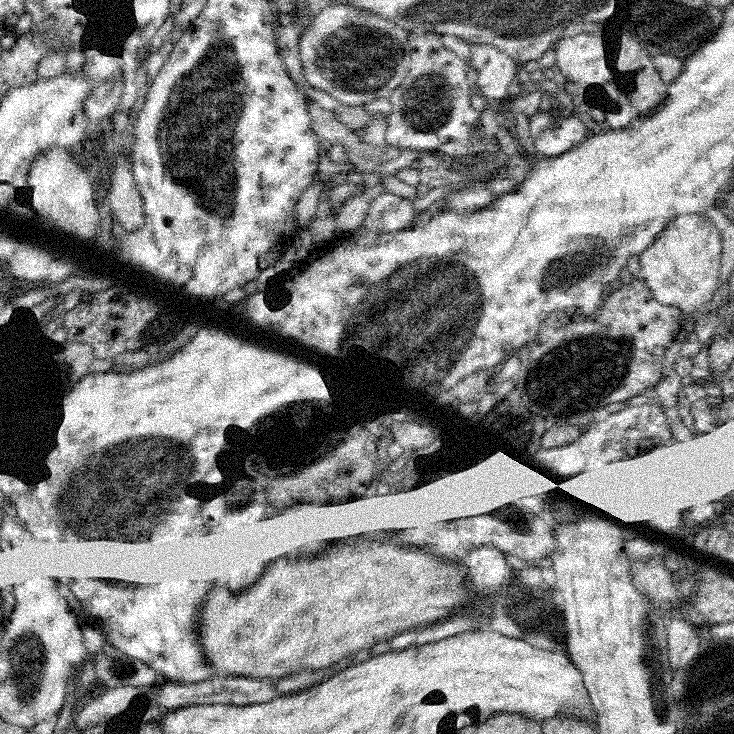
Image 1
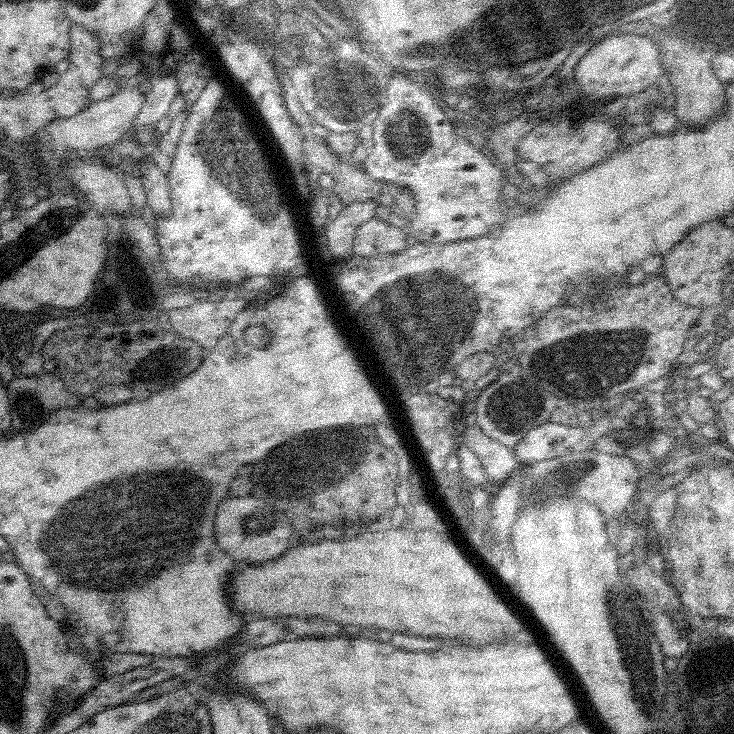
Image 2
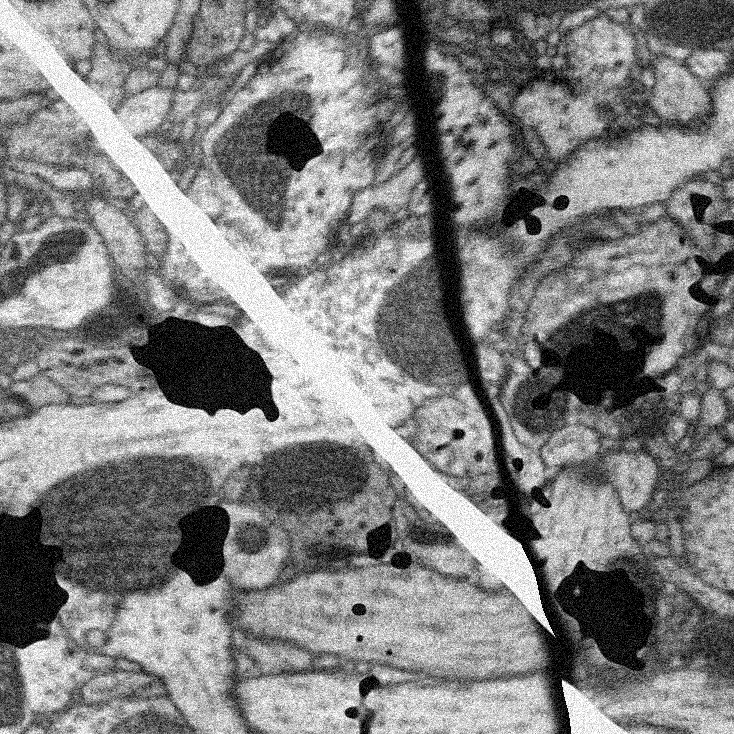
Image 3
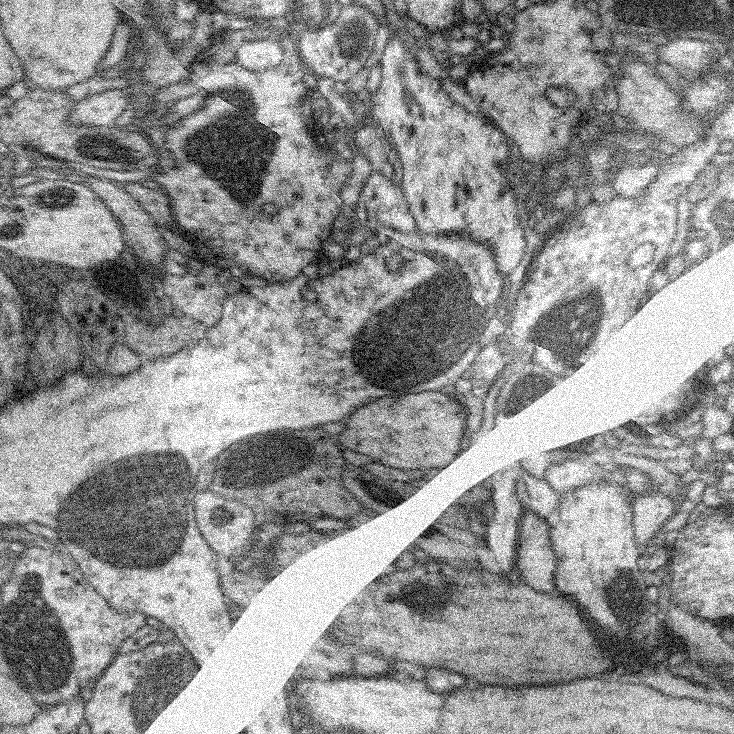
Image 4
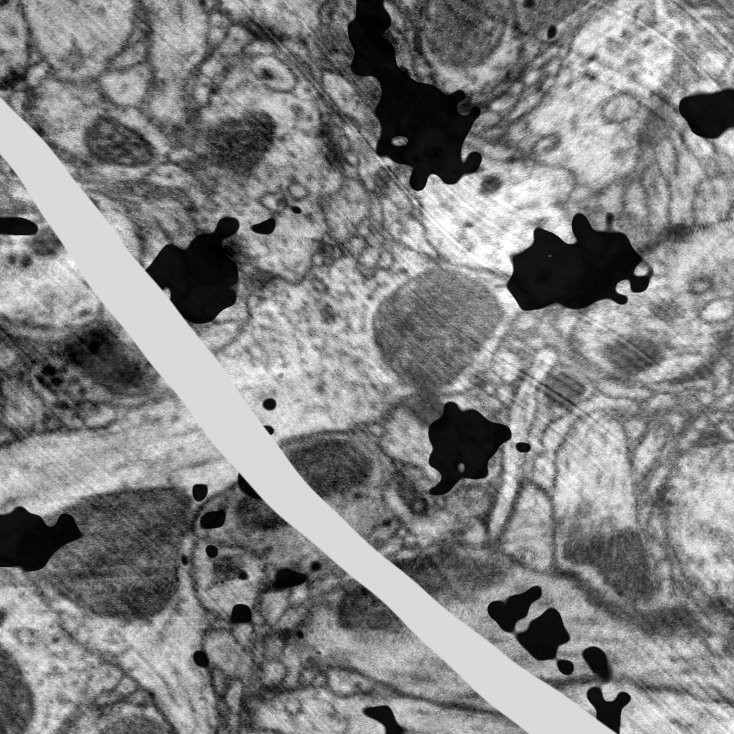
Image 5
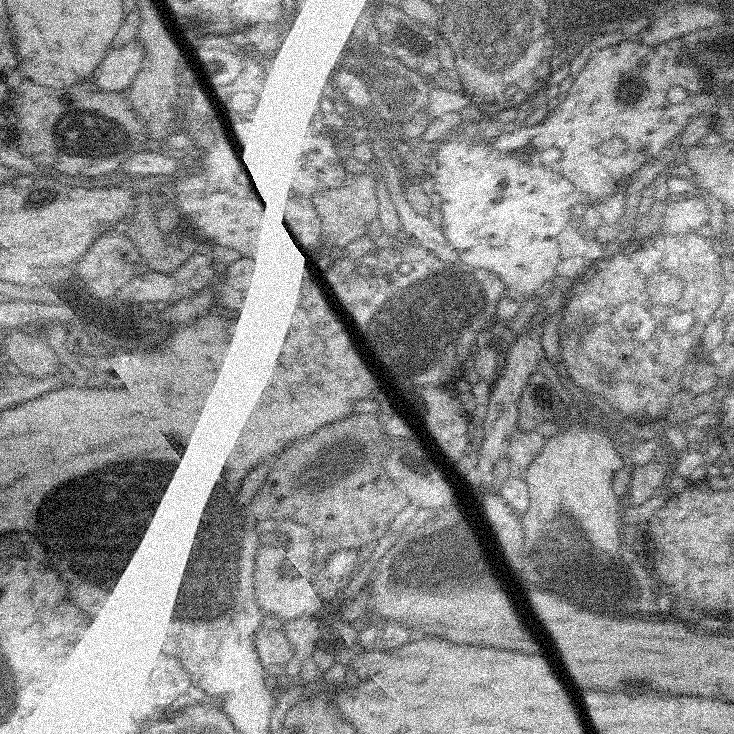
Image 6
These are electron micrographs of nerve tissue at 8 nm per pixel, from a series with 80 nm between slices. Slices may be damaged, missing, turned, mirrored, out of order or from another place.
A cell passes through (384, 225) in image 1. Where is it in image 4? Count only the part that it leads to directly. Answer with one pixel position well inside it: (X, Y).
(378, 199)

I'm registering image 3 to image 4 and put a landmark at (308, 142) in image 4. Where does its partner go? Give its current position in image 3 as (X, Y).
(360, 147)

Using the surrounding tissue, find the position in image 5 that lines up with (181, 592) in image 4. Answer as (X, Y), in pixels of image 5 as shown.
(161, 653)

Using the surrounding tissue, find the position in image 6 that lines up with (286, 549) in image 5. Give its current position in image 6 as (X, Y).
(331, 518)

